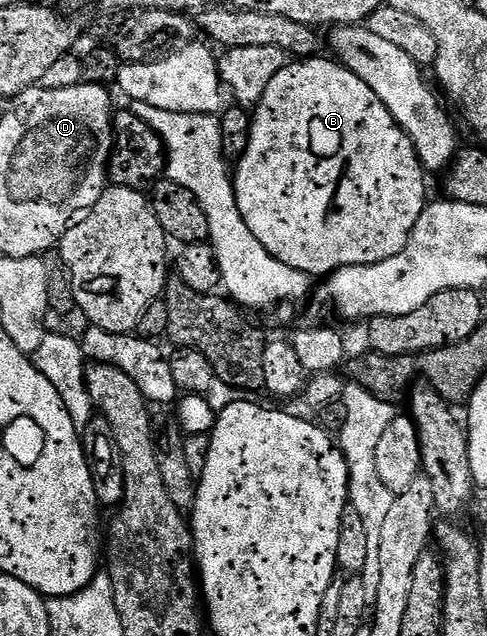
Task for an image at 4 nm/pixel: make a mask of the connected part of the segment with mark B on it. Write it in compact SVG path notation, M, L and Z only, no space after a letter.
M299 58L294 62L289 62L269 82L265 94L259 99L259 103L253 109L255 121L251 124L251 137L247 140L247 149L243 152L243 157L239 160L239 165L233 168L233 183L235 185L235 201L237 210L249 226L249 234L273 254L285 266L293 266L293 270L301 270L306 276L312 278L326 278L338 268L348 268L349 266L365 266L366 264L380 264L397 254L409 242L413 226L417 218L422 214L423 209L429 203L427 197L427 184L423 181L425 169L423 163L419 161L419 155L415 149L414 140L407 137L403 127L389 114L389 110L377 98L377 94L357 74L353 74L348 68L334 59L319 60L320 58Z

